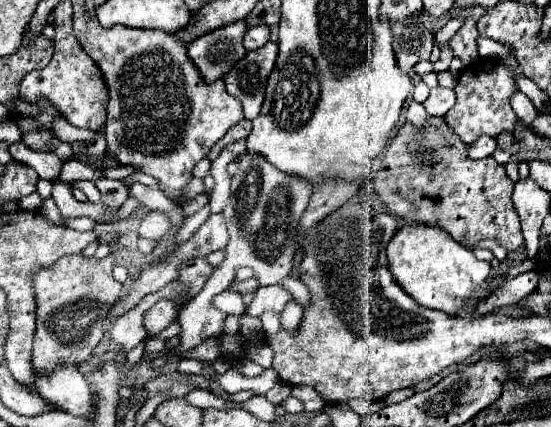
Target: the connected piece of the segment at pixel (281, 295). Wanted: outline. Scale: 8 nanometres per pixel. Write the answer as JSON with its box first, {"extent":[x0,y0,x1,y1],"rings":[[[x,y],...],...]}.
{"extent":[247,284,293,316],"rings":[[[279,284],[275,286],[263,286],[263,288],[257,288],[255,292],[255,298],[253,302],[249,304],[247,308],[247,314],[249,316],[261,316],[265,310],[269,312],[275,312],[275,314],[281,314],[285,304],[291,300],[293,296]]]}

